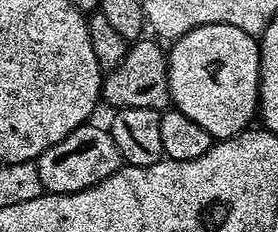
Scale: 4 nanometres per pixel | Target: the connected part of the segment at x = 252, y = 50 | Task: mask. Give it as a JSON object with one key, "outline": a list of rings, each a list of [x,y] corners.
{"outline":[[[203,24],[182,38],[176,39],[168,47],[169,60],[169,97],[172,105],[183,116],[191,116],[195,124],[207,128],[214,140],[230,138],[250,129],[249,122],[258,117],[259,76],[261,75],[261,47],[254,35],[235,28],[235,24]]]}

